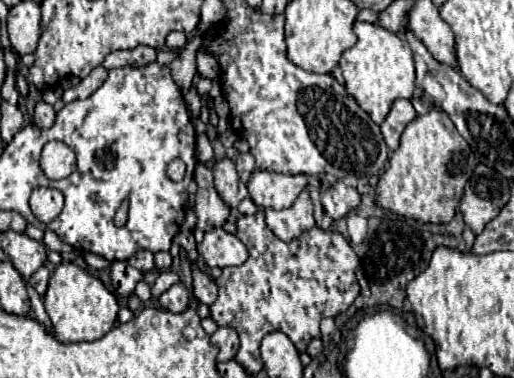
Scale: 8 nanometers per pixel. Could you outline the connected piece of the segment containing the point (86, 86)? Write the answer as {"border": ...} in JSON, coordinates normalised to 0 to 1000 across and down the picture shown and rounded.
{"border":[[[191,172],[167,209],[156,214],[156,225],[148,225],[148,230],[125,241],[125,257],[121,257],[125,272],[136,272],[136,267],[148,267],[148,262],[167,262],[167,257],[175,257],[175,251],[206,214],[206,198],[210,198],[210,188],[206,188],[198,172]]]}

